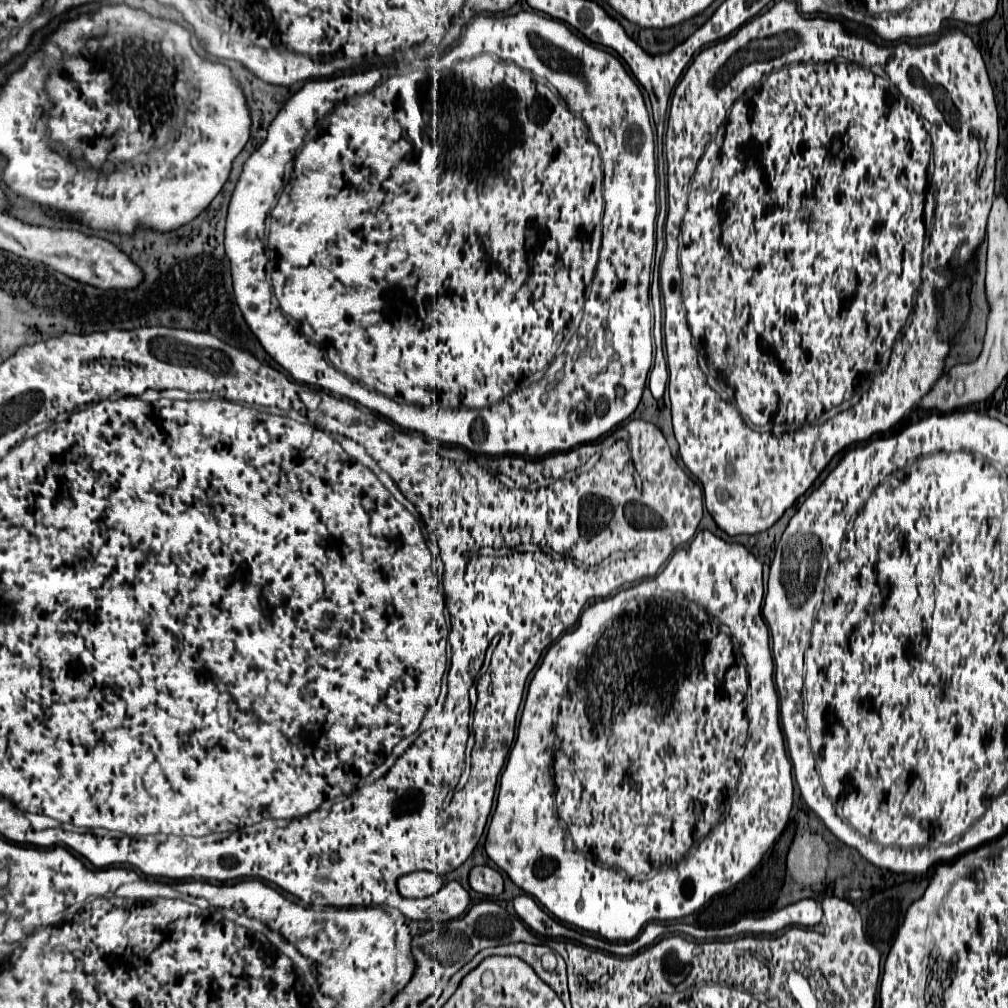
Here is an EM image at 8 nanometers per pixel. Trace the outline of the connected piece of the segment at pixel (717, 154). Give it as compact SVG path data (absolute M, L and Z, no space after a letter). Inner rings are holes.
M779 1L767 13L747 21L731 37L705 47L693 59L693 63L685 71L683 79L679 81L679 85L673 91L669 121L667 121L667 131L665 131L669 211L666 220L665 255L661 259L659 281L661 281L661 295L663 295L663 307L665 307L663 335L665 335L665 347L667 347L669 395L671 395L675 439L679 443L679 453L681 453L685 467L699 479L699 483L703 487L703 499L705 499L707 511L711 513L711 517L715 519L719 529L723 529L727 535L731 535L731 537L753 535L753 533L761 533L761 531L767 531L769 527L773 527L781 519L781 515L797 501L797 497L801 497L811 487L811 483L819 477L819 473L827 467L827 463L839 451L843 451L845 447L849 447L853 443L867 441L869 437L873 437L877 433L885 433L885 431L893 429L909 411L913 411L919 405L923 395L927 395L933 389L933 385L941 379L941 375L945 371L945 359L949 357L949 351L951 351L951 343L945 339L939 339L939 321L945 315L937 303L937 295L943 295L943 291L947 289L947 285L953 279L951 265L965 267L975 257L981 243L985 241L987 217L991 211L991 203L995 199L997 147L999 147L999 115L997 115L995 95L993 95L993 87L987 77L983 57L981 57L979 49L973 45L973 41L961 29L955 29L955 27L943 29L941 35L933 43L925 43L925 45L909 45L909 43L875 45L871 39L861 37L853 31L847 31L841 21L805 19L799 13L799 7L795 1ZM871 63L879 63L883 67L883 71L887 71L891 83L889 83L887 75L875 75L871 71ZM923 117L931 123L931 131L925 129ZM931 153L933 153L935 169L933 169L933 175L929 177ZM935 191L937 191L937 201L941 203L939 205L941 209L945 205L947 207L953 205L953 211L951 211L953 217L947 223L941 219L941 221L937 221L937 227L933 225L933 229L937 229L937 231L933 231L933 237L931 237L931 253L927 251L933 271L923 275L925 241L931 233L931 221L935 217ZM700 355L703 355L711 376L699 369ZM863 383L869 383L869 391L865 391L861 395L859 403L855 403L849 411L839 411L839 407L843 403L851 403L851 399L857 395L857 389ZM815 421L817 421L815 427L799 427L801 423L815 423ZM745 422L750 425L759 425L759 427L773 423L772 432L774 435L755 433L745 425ZM727 463L733 463L733 467L735 467L735 475L731 475L731 477L725 475Z

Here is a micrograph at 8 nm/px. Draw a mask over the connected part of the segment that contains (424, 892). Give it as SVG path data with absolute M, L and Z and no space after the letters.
M429 871L407 873L397 881L399 893L403 897L429 897L429 895L435 895L441 885L443 885L443 879Z

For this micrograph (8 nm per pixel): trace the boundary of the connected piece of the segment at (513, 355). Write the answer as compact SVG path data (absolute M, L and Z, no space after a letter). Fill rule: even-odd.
M529 11L501 17L477 15L465 25L459 41L444 54L417 61L411 67L395 69L390 66L381 71L373 69L305 83L303 89L297 91L271 121L265 143L245 161L243 173L231 195L225 227L225 253L231 261L233 289L237 293L237 305L245 317L245 323L255 333L263 349L279 365L283 365L283 369L295 381L317 385L319 389L361 403L405 431L417 431L435 441L463 445L473 453L489 456L545 457L549 453L569 451L581 443L597 441L637 409L653 363L649 285L655 266L660 148L657 148L651 119L653 114L651 117L647 113L637 83L615 55L581 39L563 21L541 17ZM499 53L503 53L503 59L497 57ZM549 83L559 93L553 91ZM587 119L595 119L595 141L591 139ZM597 141L605 141L609 149L627 151L625 179L619 175L615 177L615 183L609 185L609 175L613 173L617 161L609 159L611 155L603 155L601 159ZM591 283L591 307L587 313L583 313L587 327L591 327L591 337L587 341L577 330L564 354L553 360L559 345L573 327L577 313L585 307L585 289ZM271 289L275 293L277 305L271 303ZM543 369L547 371L539 383L523 387L523 383L535 371Z

